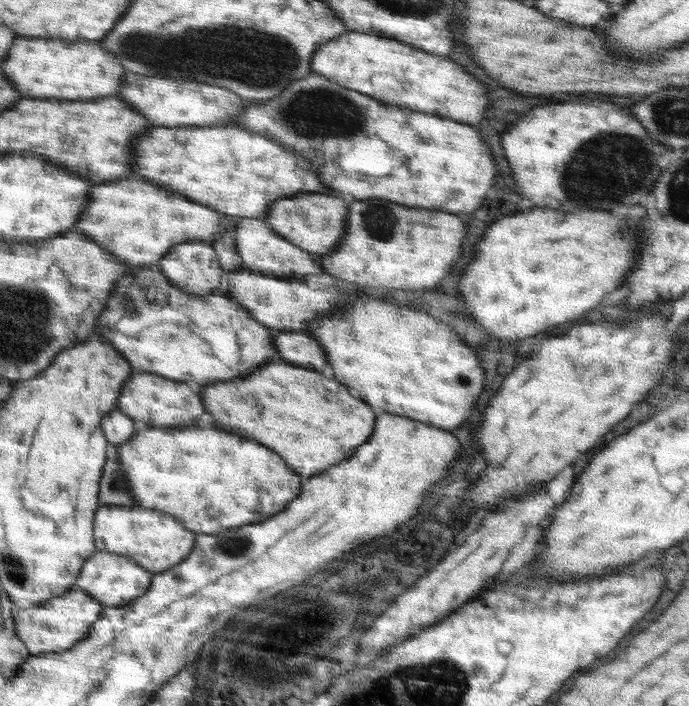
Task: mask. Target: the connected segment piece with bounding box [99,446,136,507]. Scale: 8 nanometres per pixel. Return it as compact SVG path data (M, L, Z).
M111 446L108 451L106 466L103 468L102 482L99 488L99 506L134 507L134 496L130 494L128 481L124 477L122 465L118 461L118 449Z

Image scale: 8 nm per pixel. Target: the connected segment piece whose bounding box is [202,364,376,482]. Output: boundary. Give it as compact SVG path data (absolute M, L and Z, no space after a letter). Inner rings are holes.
M266 364L264 368L258 368L252 376L212 384L202 392L204 406L226 432L256 440L268 448L272 446L276 454L284 456L288 466L300 476L302 482L322 474L330 466L336 466L348 456L352 456L356 446L364 444L372 436L376 424L374 410L366 402L350 396L344 384L334 378L324 378L322 374L299 365Z

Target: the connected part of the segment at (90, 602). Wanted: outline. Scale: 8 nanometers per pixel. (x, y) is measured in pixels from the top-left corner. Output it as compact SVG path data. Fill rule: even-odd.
M77 588L64 593L49 601L45 606L38 606L38 608L14 606L12 608L17 636L24 641L24 645L32 655L47 655L71 650L76 644L80 644L82 640L90 636L96 620L100 620L100 616L103 616L105 606L84 589Z

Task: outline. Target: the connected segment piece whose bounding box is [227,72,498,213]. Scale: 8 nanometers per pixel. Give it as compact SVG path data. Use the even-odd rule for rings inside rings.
M311 72L304 80L292 81L275 100L251 103L248 102L249 106L236 121L227 125L278 139L282 147L286 145L289 150L308 156L308 160L312 160L312 169L316 169L316 173L326 185L343 194L352 194L355 199L372 199L374 196L374 199L386 198L396 204L404 204L405 207L434 208L436 211L449 213L472 212L480 208L496 182L496 158L486 146L484 138L472 126L468 126L468 123L446 118L442 120L442 117L430 116L411 108L390 105L364 93L348 90L318 73ZM354 140L368 140L374 142L374 148L384 150L390 158L382 156L380 162L394 162L390 170L382 176L374 176L356 172L356 166L352 166L352 170L342 168L342 156L354 156L350 154L350 150L354 150Z

